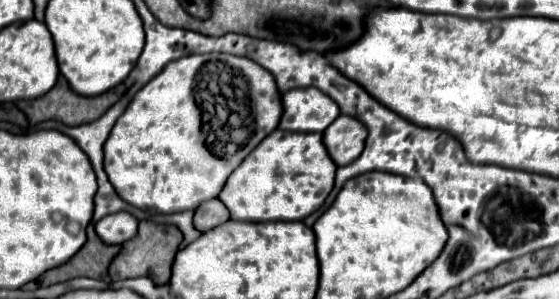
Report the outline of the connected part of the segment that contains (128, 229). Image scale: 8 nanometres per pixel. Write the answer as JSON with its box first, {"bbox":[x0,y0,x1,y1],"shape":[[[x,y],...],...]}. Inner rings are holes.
{"bbox":[96,211,138,245],"shape":[[[128,211],[106,215],[96,223],[96,233],[104,243],[110,245],[132,239],[136,235],[136,229],[138,229],[138,219]]]}

